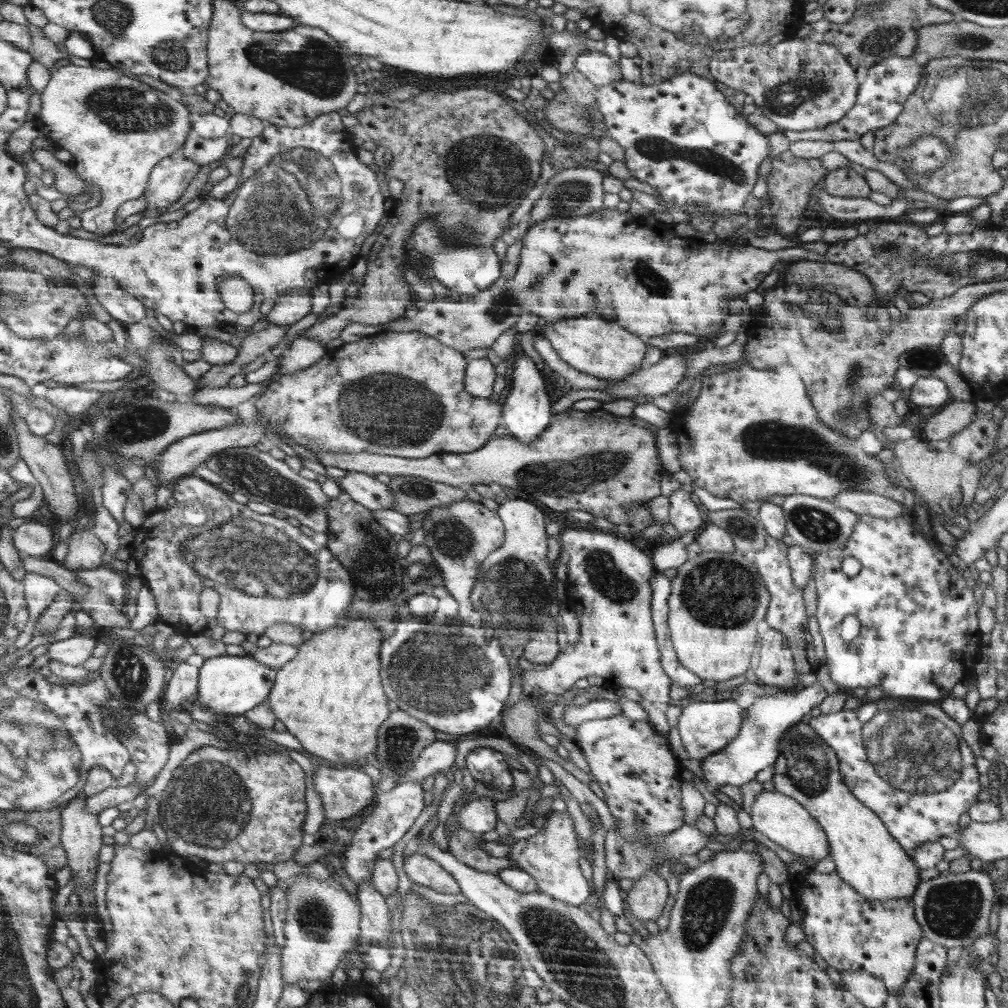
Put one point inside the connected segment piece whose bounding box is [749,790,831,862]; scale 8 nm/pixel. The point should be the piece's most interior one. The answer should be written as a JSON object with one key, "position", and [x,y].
{"position":[781,818]}

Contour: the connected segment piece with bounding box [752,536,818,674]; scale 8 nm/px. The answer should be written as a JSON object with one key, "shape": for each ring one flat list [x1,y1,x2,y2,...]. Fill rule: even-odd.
{"shape":[[766,536,766,545,762,550,756,552,752,561,758,568,759,575,763,577,764,584,771,591,772,600,767,611,766,627,779,630,786,636,788,646,794,658,794,666,799,674,808,674,816,670,818,660,814,656,813,642,810,642,810,632,808,632,808,614,804,608,803,591,796,588,792,580,792,570,790,558,787,556,787,545,782,540,774,540]]}

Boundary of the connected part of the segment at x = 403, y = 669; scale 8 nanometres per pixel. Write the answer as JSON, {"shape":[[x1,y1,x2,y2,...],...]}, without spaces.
{"shape":[[427,614,407,620,400,619,396,631,384,642,379,653,380,673,384,693,394,701,399,710,430,726,434,731,446,732,451,735,467,735,488,726,504,708,504,702,510,694,512,672,506,656,502,654,498,637,480,636,480,630,472,626,446,626,434,622,418,622,433,620,438,614]]}

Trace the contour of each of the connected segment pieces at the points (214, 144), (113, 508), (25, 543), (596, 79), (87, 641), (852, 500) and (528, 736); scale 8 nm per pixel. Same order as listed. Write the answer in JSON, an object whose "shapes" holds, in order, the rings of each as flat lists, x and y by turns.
{"shapes":[[[199,134,196,138,190,138,183,150,188,157,192,157,192,160,204,165,224,158,229,154,231,147,231,139,226,136,209,139]],[[104,462,104,475,106,475,107,485,103,488,104,505,121,524,126,520,124,510,130,500,126,492,133,490,133,484,126,478,126,474,118,472,114,466,108,466,108,462]],[[28,519,13,532,13,543,27,556,50,557,58,544,58,536,39,519]],[[588,50,576,58,576,70,588,77,594,86,600,88,612,81,624,79,619,62,614,62,602,51]],[[76,634,71,638,54,642,47,655,51,660,80,668,90,656,93,656,94,648,100,639,102,638,99,636,88,637]],[[862,490,838,492,830,499,830,502,836,504,838,508,846,508,856,515,894,518,906,514,903,512,900,502]],[[523,698,518,704,505,709,501,720,504,722,506,734,517,746,523,746,544,759,559,763,568,773,588,785,590,776,584,770,580,770,569,758,560,757,554,747,541,740,536,724,537,711,530,698]]]}

